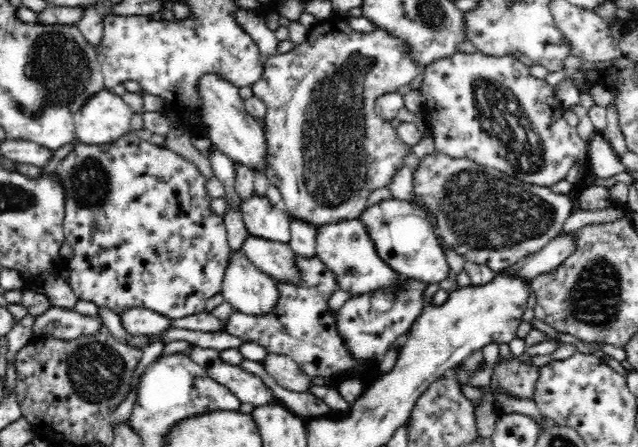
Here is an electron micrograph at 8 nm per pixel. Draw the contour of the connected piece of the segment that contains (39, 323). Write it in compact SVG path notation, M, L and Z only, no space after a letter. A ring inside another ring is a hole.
M51 305L42 315L34 316L31 335L24 346L44 340L73 340L85 335L95 336L101 332L102 328L106 327L103 319L98 315L82 315L73 309L64 309L63 307Z

